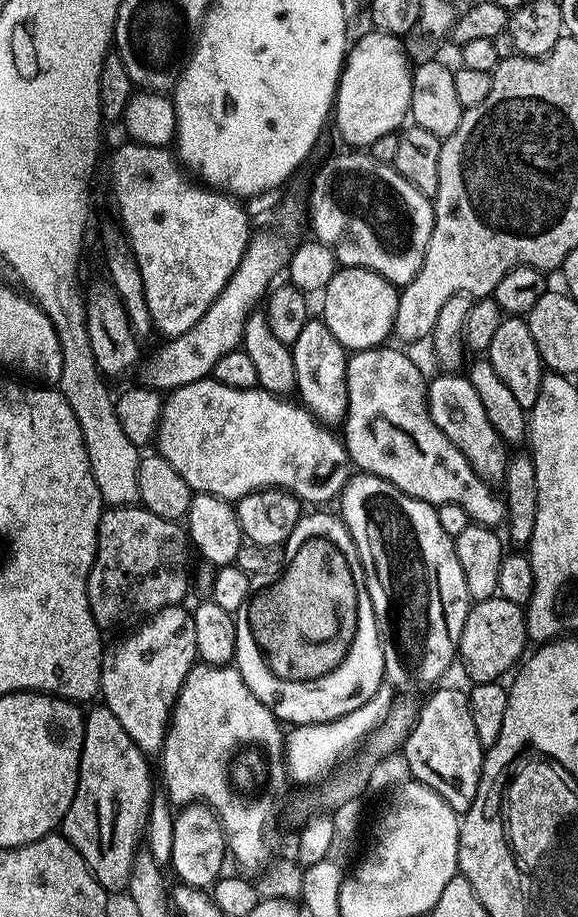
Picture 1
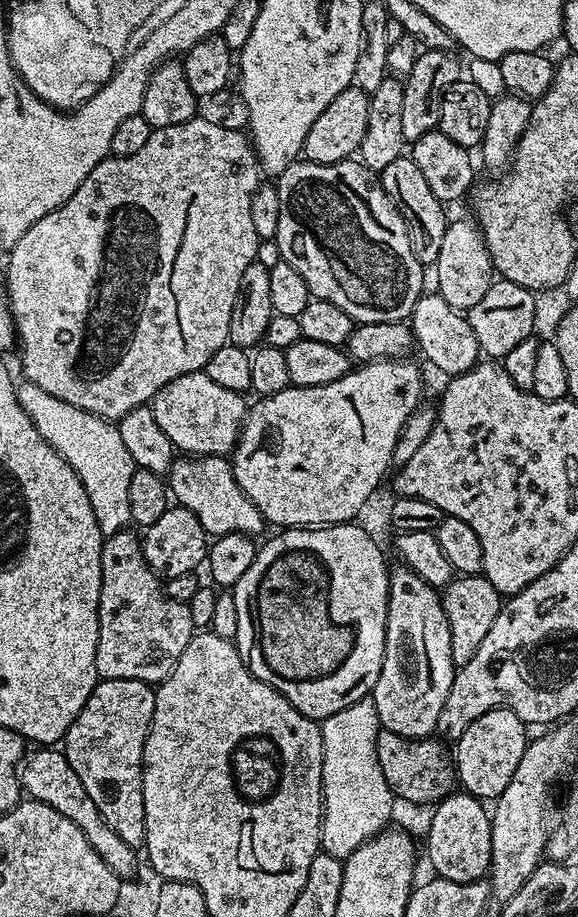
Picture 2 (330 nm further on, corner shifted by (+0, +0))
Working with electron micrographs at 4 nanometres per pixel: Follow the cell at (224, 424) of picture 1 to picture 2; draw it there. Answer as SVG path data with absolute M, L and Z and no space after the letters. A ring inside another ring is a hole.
M401 358L398 360L373 360L361 363L353 367L342 378L325 384L315 384L305 388L291 387L286 390L278 390L278 394L259 397L256 405L249 407L244 414L244 425L240 428L240 437L236 440L236 446L230 453L230 476L231 479L242 486L246 498L258 506L265 521L269 525L280 524L281 529L298 528L301 526L327 526L330 524L347 524L357 519L356 515L368 504L368 499L376 492L376 487L384 480L388 468L393 467L392 455L394 446L398 442L398 434L406 425L406 420L414 414L416 408L422 404L420 395L424 392L424 380L420 372L411 364L411 359Z

